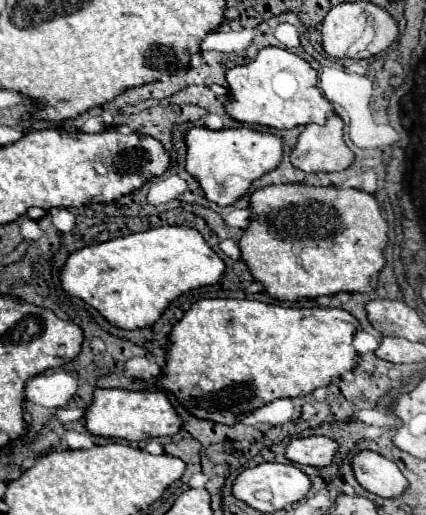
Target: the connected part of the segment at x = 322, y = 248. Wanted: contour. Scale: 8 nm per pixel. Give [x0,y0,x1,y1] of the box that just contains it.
[238,183,388,301]

